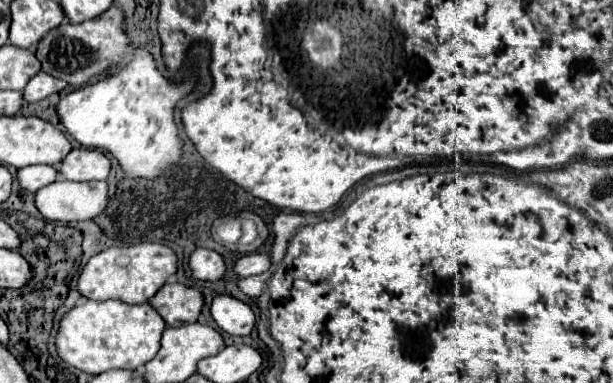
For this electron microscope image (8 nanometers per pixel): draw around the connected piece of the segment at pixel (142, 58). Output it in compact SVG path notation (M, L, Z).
M137 49L133 61L123 71L119 71L117 75L65 95L57 105L57 113L59 113L65 129L81 145L93 147L93 149L105 149L105 151L113 153L119 159L121 167L131 177L151 179L151 177L163 173L163 169L169 167L171 163L175 163L175 159L179 159L179 155L181 155L181 139L177 137L177 127L173 121L173 107L191 89L193 89L191 81L175 85L175 83L163 79L161 73L157 73L157 69L155 69L155 61L149 55L149 51Z

